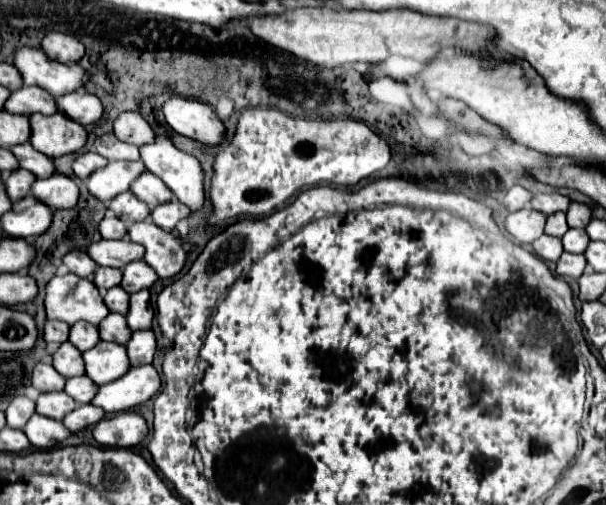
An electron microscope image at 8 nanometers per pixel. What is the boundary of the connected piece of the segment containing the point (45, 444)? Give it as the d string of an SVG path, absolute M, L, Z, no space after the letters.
M37 413L27 421L23 433L31 441L31 445L37 449L51 449L71 435L71 431L61 421L47 419Z

